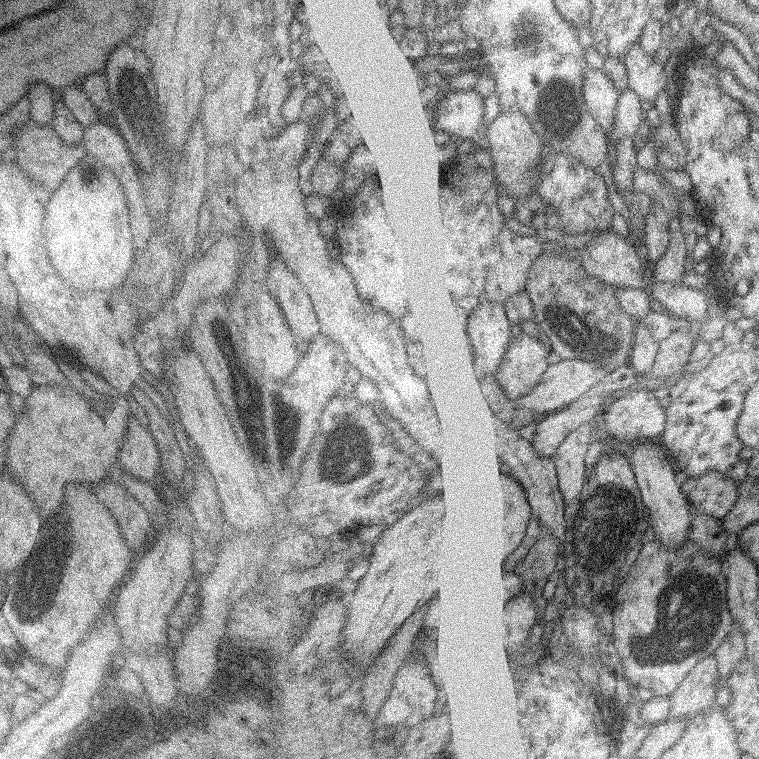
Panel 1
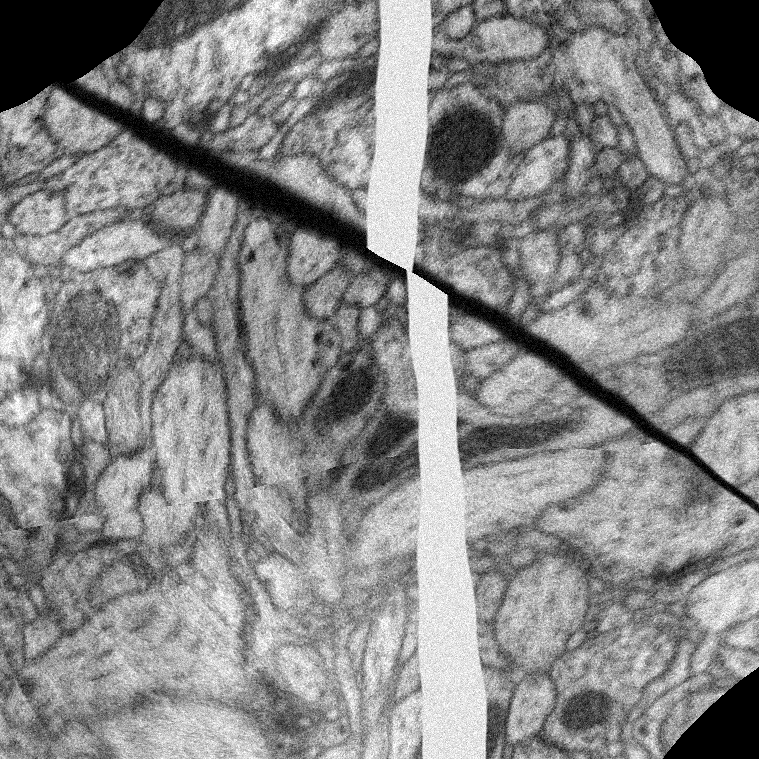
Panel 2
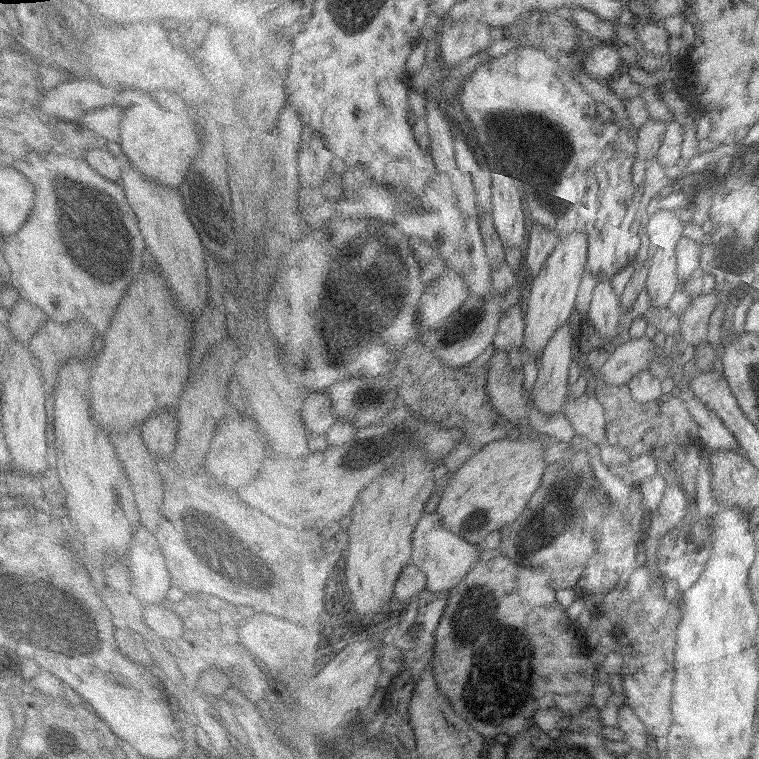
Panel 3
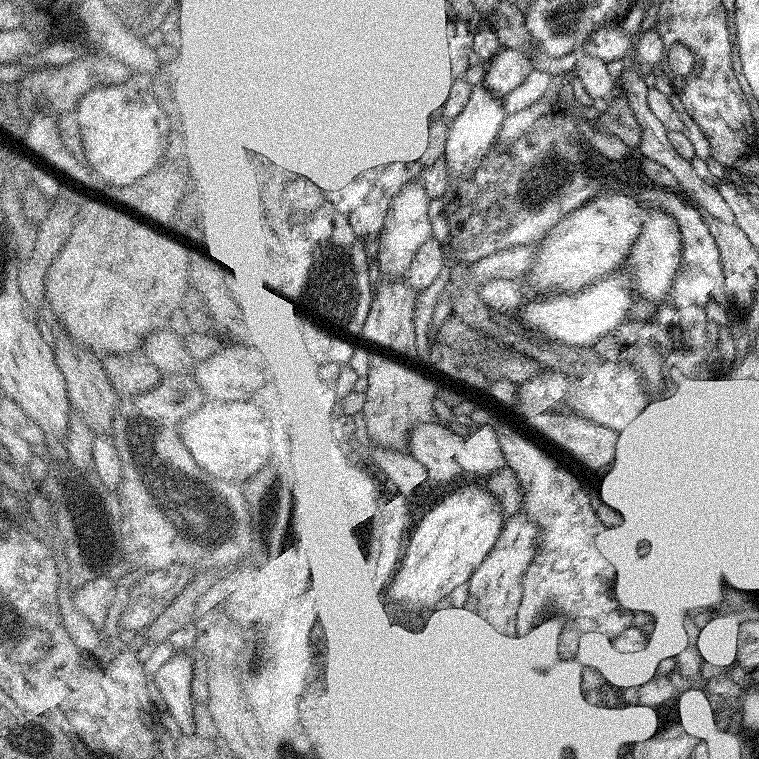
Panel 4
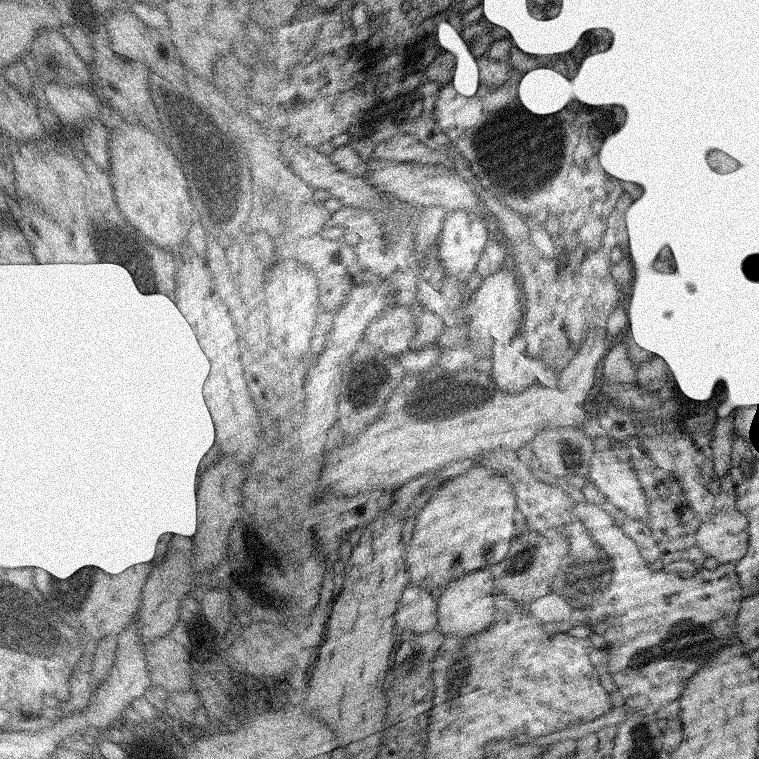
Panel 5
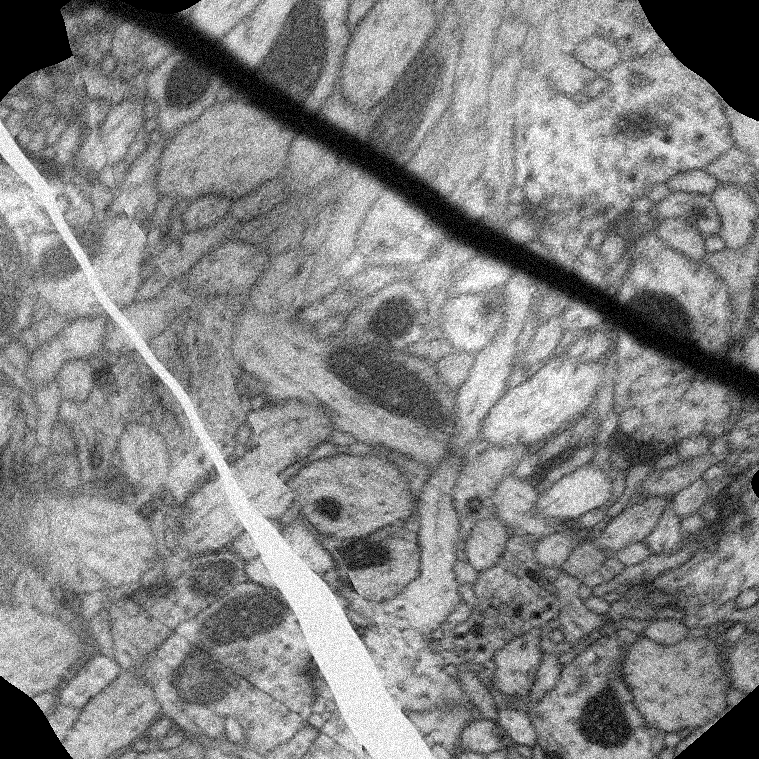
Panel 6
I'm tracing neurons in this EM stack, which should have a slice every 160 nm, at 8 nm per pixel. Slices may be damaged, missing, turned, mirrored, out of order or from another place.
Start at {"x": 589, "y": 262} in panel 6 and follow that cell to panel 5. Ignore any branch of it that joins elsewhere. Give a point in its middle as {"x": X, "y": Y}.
{"x": 400, "y": 147}

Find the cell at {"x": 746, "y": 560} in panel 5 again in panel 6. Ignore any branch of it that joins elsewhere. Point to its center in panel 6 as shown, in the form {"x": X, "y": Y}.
{"x": 551, "y": 670}

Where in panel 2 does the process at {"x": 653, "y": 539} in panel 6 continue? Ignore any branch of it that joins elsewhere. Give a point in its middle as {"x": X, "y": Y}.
{"x": 255, "y": 132}

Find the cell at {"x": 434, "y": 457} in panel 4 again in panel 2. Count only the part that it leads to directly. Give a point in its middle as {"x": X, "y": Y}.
{"x": 116, "y": 490}

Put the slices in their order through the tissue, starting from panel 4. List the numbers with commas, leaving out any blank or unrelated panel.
4, 3, 6, 5, 2, 1

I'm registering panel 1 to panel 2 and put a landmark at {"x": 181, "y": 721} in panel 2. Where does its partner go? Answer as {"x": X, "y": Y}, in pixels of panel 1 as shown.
{"x": 273, "y": 719}

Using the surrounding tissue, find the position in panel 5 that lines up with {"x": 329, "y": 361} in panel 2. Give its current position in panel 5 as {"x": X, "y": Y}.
{"x": 405, "y": 401}

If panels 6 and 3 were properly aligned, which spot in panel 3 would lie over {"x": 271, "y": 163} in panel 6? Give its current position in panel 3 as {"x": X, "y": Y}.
{"x": 171, "y": 372}

